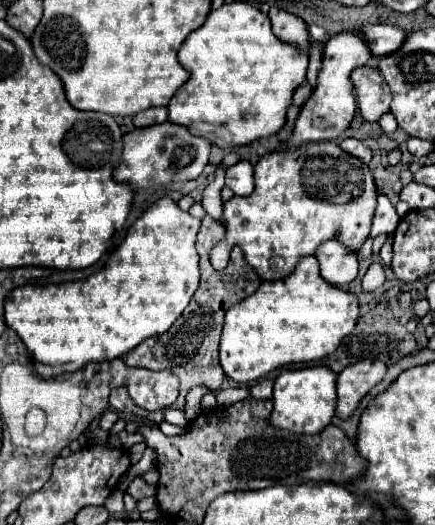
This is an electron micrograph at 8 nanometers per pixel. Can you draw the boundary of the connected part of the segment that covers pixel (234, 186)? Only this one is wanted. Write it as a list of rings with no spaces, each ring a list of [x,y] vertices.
[[[239,161],[225,171],[225,185],[235,195],[251,195],[253,193],[253,165],[249,161]]]

